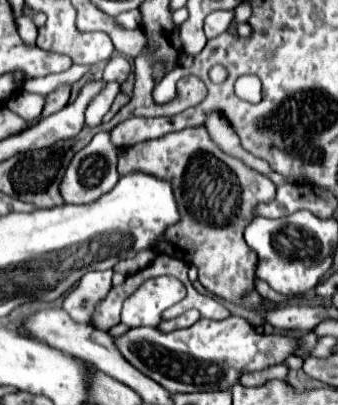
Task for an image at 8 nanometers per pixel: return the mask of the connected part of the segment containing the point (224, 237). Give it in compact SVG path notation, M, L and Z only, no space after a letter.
M203 126L121 148L117 158L119 176L145 172L169 180L173 186L181 220L163 232L163 246L169 244L173 248L159 246L159 254L167 254L169 250L173 256L181 254L187 264L197 266L199 282L211 294L233 304L243 304L245 296L255 290L253 268L257 260L255 252L243 240L243 230L255 218L255 206L275 198L275 184L241 160L221 152Z

